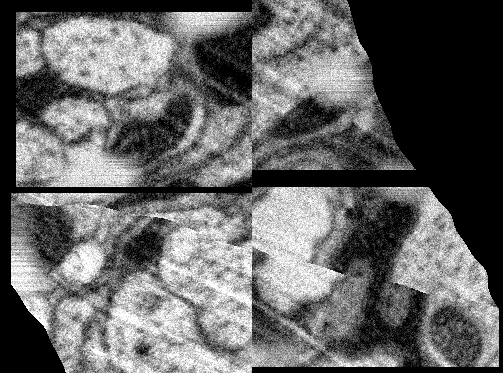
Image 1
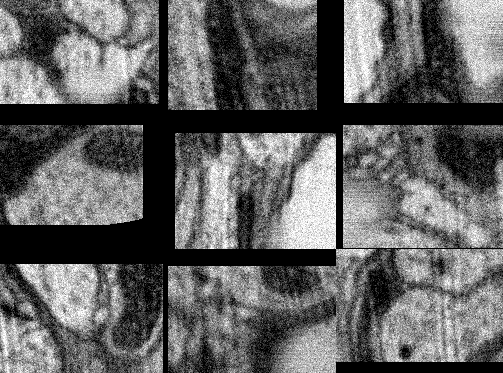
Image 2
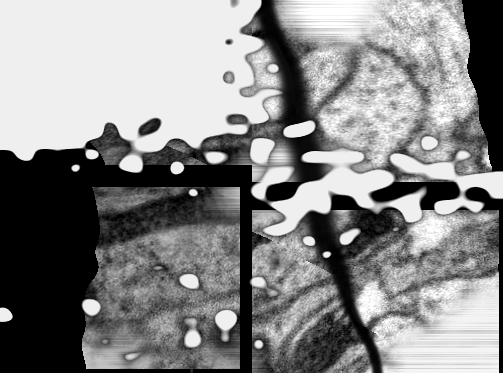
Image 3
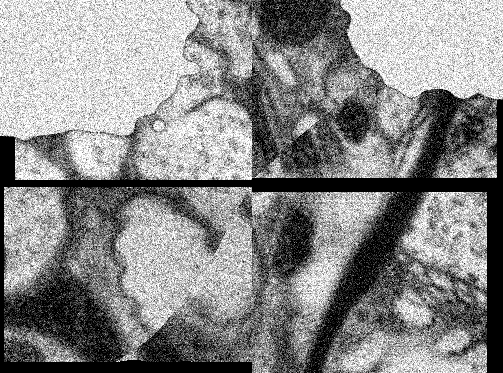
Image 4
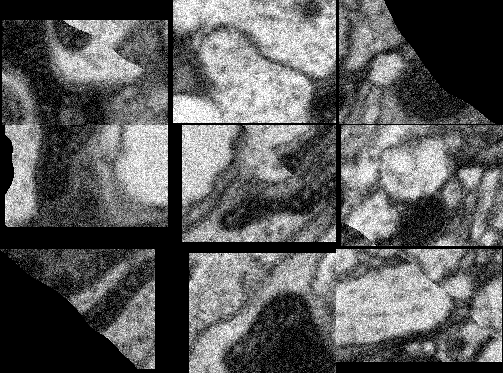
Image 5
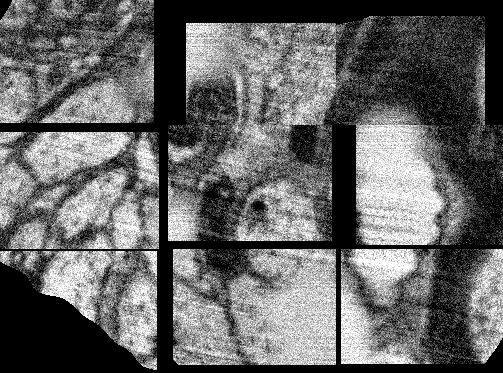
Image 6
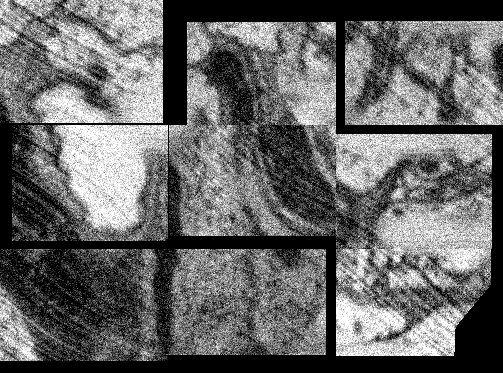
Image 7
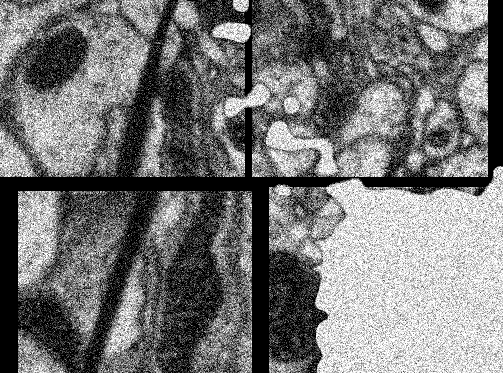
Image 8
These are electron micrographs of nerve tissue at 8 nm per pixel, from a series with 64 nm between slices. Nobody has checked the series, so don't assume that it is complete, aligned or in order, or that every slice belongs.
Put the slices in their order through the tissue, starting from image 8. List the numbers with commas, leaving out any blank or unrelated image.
8, 4, 5, 1, 2, 3, 7, 6

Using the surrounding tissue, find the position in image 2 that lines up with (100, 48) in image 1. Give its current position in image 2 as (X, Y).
(54, 274)

